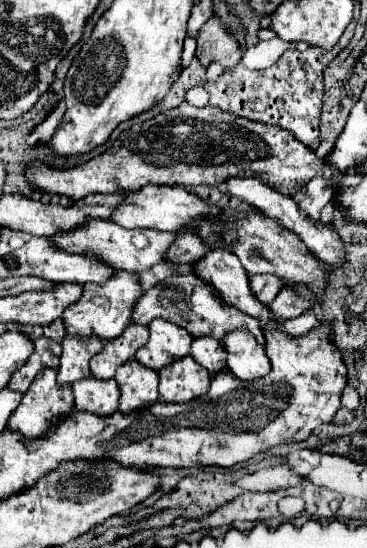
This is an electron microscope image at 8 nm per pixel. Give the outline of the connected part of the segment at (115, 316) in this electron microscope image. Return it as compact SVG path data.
M115 270L115 278L109 278L103 284L87 282L83 286L83 294L81 294L79 302L71 304L61 316L67 326L67 334L81 334L87 338L97 336L101 340L117 338L129 326L133 304L141 294L143 294L143 290L139 286L137 276L127 270Z

